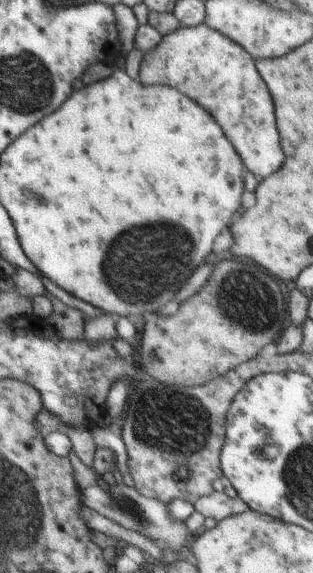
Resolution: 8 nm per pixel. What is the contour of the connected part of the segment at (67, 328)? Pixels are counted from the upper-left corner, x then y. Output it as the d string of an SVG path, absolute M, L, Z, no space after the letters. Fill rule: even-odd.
M47 292L45 296L51 300L53 307L48 321L60 333L60 339L64 339L64 341L84 341L85 321L82 313L78 309L72 309L72 307L64 305L60 299L54 297L50 292Z

